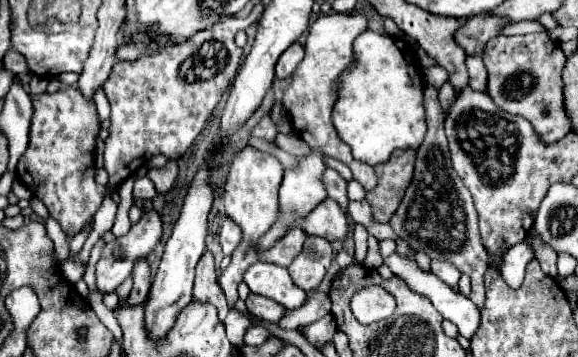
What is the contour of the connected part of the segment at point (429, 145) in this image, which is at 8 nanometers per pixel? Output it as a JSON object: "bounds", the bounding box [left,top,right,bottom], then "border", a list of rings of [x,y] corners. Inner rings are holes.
{"bounds":[390,87,488,307],"border":[[[426,87],[424,89],[424,109],[426,109],[426,123],[428,133],[424,143],[418,147],[416,153],[416,171],[414,179],[390,219],[390,227],[394,233],[404,239],[414,251],[424,251],[430,259],[448,261],[466,273],[472,279],[472,295],[470,299],[482,307],[484,305],[484,273],[488,271],[488,253],[480,239],[478,229],[478,213],[472,205],[472,197],[468,189],[462,185],[462,179],[454,173],[450,165],[448,141],[444,133],[444,111],[438,101],[438,91]]]}

